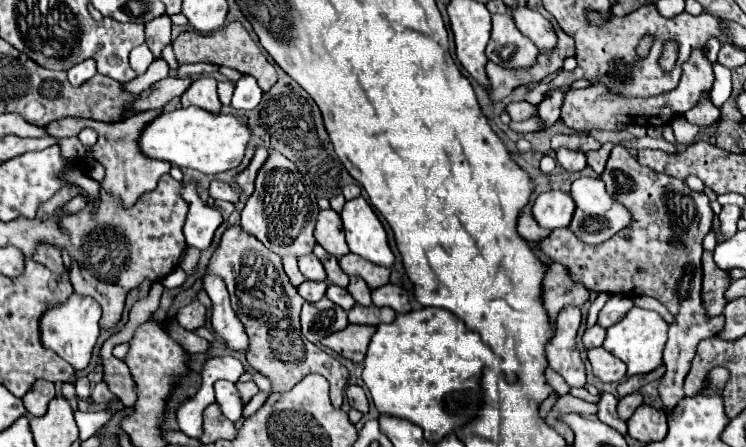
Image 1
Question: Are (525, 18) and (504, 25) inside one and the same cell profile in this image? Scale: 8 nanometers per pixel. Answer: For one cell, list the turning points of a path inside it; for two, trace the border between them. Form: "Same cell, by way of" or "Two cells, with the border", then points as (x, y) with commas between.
Two cells, with the border (512, 13), (516, 28), (535, 43), (540, 54)

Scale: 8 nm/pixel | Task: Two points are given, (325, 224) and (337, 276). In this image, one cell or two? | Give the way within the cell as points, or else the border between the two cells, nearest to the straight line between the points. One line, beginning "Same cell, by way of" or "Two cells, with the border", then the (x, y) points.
Two cells, with the border (317, 245), (323, 246), (324, 250), (326, 250), (328, 254), (331, 254), (332, 256), (335, 256), (337, 259), (339, 259)

